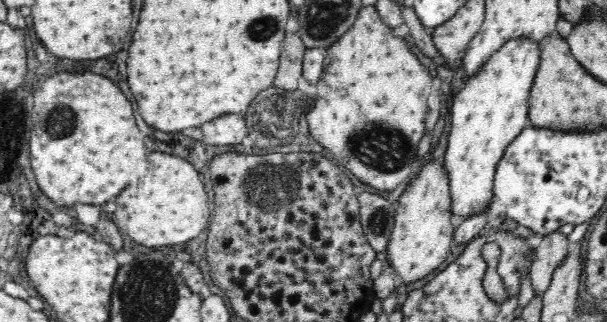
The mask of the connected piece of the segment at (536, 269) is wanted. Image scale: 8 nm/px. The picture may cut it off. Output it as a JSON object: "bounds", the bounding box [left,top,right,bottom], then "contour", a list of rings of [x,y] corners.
{"bounds":[529,229,568,294],"contour":[[[559,229],[544,235],[541,245],[535,250],[535,258],[529,270],[534,294],[543,294],[550,287],[554,270],[568,254],[568,244],[566,234]]]}

